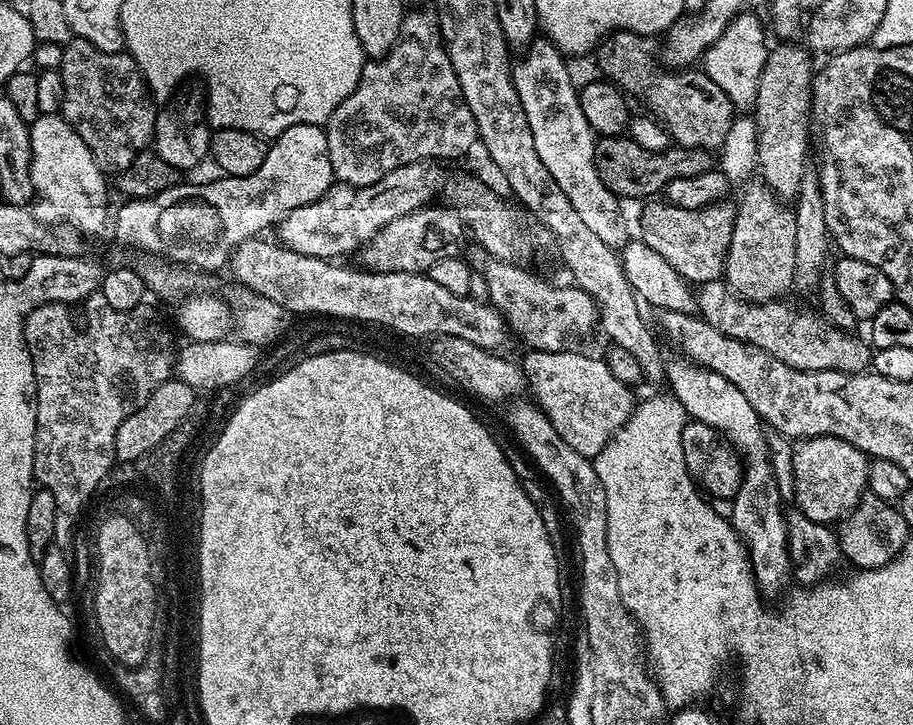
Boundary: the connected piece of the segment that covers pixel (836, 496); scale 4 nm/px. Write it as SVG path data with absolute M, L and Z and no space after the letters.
M805 436L792 446L794 504L799 512L819 524L835 525L844 519L865 495L869 457L850 442L833 436Z

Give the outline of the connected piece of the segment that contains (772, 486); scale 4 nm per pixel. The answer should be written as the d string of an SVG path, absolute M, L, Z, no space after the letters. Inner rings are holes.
M687 358L679 359L667 361L666 384L672 387L669 388L671 395L675 396L677 402L684 407L685 413L691 419L702 422L713 428L715 432L720 433L721 437L742 457L740 485L730 501L732 529L738 533L740 540L744 543L744 549L748 551L748 562L752 565L752 577L756 580L756 587L765 597L776 595L779 597L785 591L784 575L787 577L790 572L788 531L784 522L785 511L782 507L780 508L782 499L778 490L778 482L774 478L772 467L768 461L768 440L760 415L754 410L754 406L750 406L750 402L746 402L742 390L738 390L738 386L734 386L734 382L722 378L722 374L714 374L709 368L702 368L698 364L693 364Z

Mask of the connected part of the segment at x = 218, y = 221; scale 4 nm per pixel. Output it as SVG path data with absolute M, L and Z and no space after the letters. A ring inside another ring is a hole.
M295 124L286 129L281 136L275 137L268 144L268 153L262 162L262 166L258 166L258 170L254 170L254 174L246 174L245 176L225 176L221 175L220 180L208 180L205 184L187 184L181 182L172 188L162 190L153 196L147 196L145 200L134 200L131 198L123 201L124 205L120 209L115 209L114 224L116 220L116 236L128 248L141 248L144 254L152 258L159 258L164 262L171 262L181 266L191 266L193 269L201 268L204 272L216 272L220 267L229 263L232 252L244 240L248 240L252 236L260 236L263 228L279 225L286 214L290 214L290 210L298 210L298 206L306 206L310 202L314 202L318 198L322 198L326 194L326 190L332 187L334 177L332 175L332 167L330 166L330 150L328 149L328 134L321 125L318 124Z

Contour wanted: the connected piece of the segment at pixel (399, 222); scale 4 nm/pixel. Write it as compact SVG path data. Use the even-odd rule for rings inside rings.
M425 206L402 218L394 218L390 226L382 226L362 249L365 269L373 272L419 272L427 273L434 262L442 262L447 256L460 256L460 247L466 240L464 220L455 210L447 206Z

